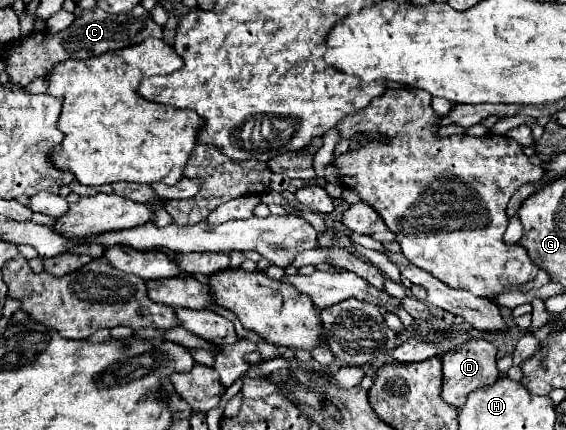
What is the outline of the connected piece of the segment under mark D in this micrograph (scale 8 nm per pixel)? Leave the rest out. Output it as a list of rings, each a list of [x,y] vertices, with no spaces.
[[[467,340],[457,350],[447,352],[443,356],[443,394],[441,394],[443,400],[461,408],[469,392],[479,390],[481,386],[489,386],[491,382],[497,380],[497,376],[501,378],[495,354],[497,354],[495,346],[487,340]]]

